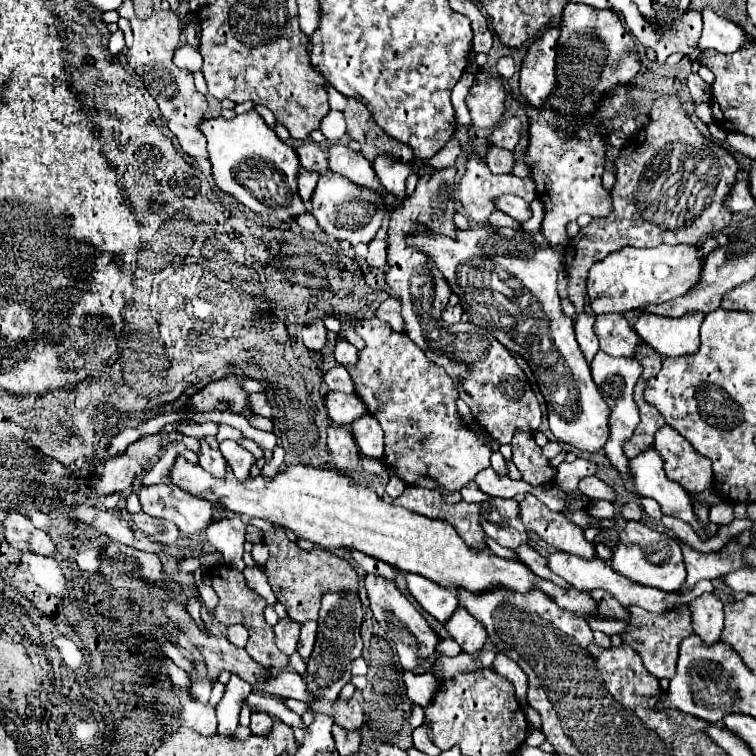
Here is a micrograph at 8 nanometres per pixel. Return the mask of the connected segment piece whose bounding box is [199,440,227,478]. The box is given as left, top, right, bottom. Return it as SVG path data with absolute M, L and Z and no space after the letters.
M201 440L201 450L199 450L199 464L213 476L221 478L227 470L227 462L225 458L219 454L219 450L211 450L205 440Z

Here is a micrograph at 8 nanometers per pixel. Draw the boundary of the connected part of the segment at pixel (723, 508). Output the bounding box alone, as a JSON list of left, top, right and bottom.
[709,502,733,524]

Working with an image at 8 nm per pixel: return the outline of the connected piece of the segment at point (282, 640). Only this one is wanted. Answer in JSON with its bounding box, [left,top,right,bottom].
[275,618,299,654]

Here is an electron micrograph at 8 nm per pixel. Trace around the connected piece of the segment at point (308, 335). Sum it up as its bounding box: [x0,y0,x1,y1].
[303,320,327,350]

